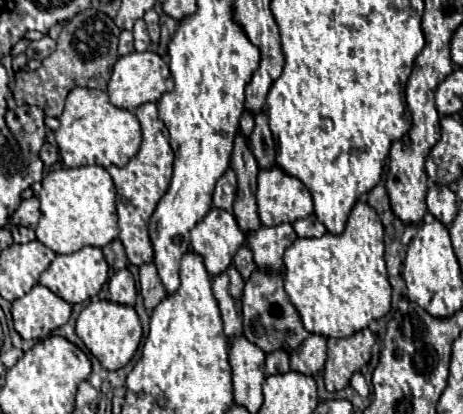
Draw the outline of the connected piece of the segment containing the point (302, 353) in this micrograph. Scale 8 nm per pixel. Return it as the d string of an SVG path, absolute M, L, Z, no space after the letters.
M309 335L293 353L291 353L291 371L315 377L327 359L327 339L321 335Z

